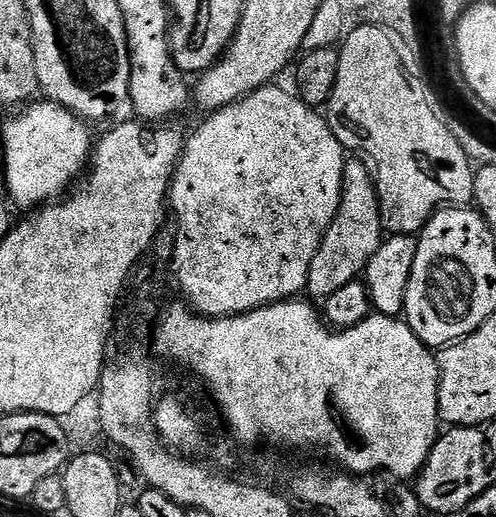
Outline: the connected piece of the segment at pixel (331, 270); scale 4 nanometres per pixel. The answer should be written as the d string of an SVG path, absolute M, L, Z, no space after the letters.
M349 161L345 164L335 221L331 221L319 245L319 253L315 253L315 261L311 261L311 273L307 277L307 295L310 300L323 301L331 297L331 293L343 289L343 285L354 282L382 245L381 206L377 200L375 179L370 168L364 162L361 163Z

